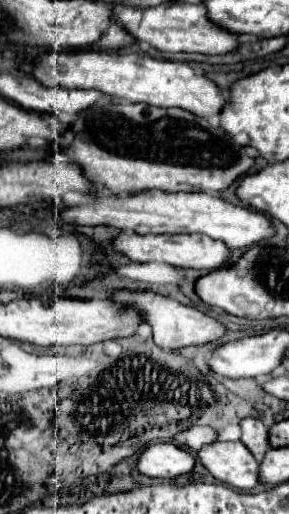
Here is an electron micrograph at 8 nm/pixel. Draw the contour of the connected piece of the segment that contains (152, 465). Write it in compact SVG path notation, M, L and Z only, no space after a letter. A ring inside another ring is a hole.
M150 444L138 458L138 472L150 478L176 478L194 468L194 456L176 444Z

